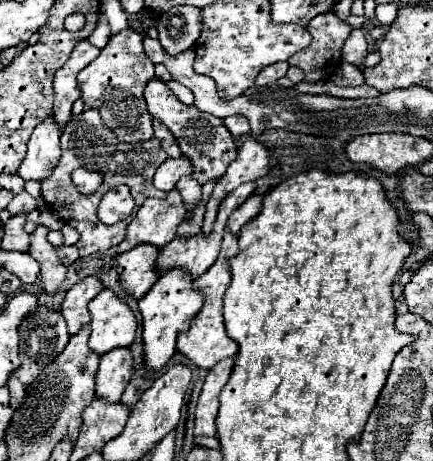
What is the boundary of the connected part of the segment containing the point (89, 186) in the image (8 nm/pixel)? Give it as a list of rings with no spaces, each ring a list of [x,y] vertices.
[[[81,167],[81,169],[73,171],[73,183],[77,185],[77,189],[81,193],[93,193],[101,185],[101,175],[97,175],[95,171],[87,171],[87,169]]]

